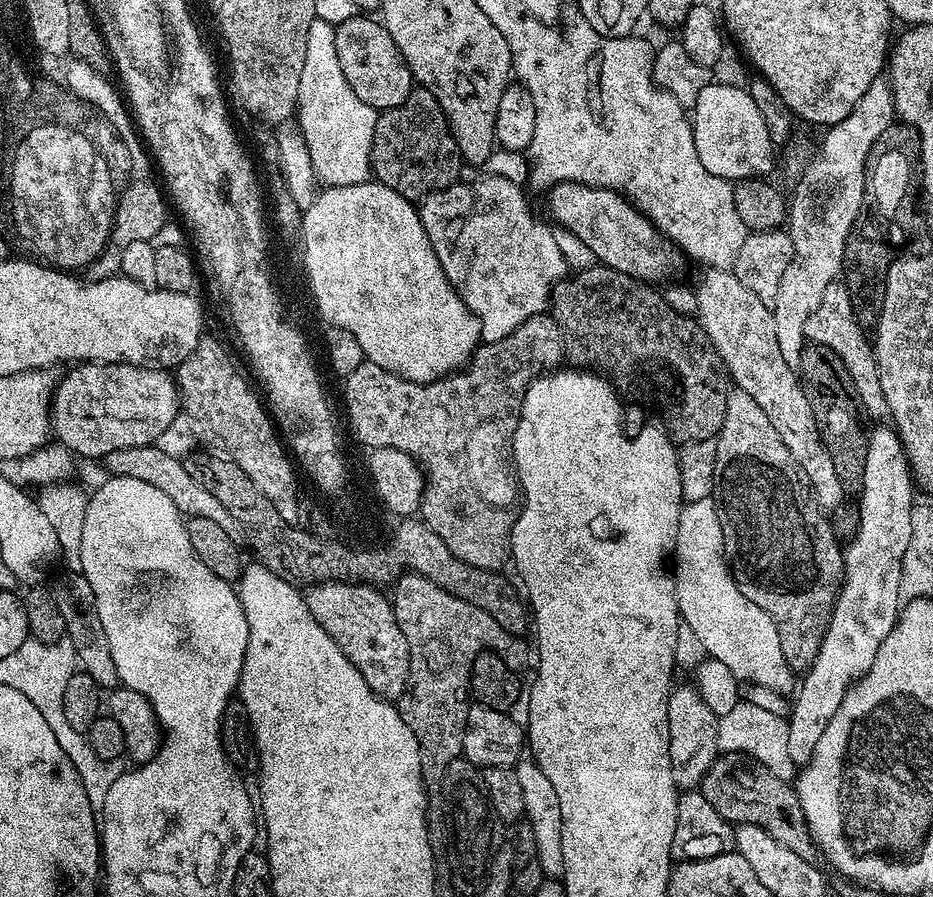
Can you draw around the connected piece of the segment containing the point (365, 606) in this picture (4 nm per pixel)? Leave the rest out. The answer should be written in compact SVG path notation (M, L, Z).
M351 579L322 580L304 592L304 601L314 614L314 622L338 642L338 650L354 662L358 674L366 678L366 686L383 700L399 701L408 685L410 674L410 646L398 618L394 618L392 601L379 587L353 582Z

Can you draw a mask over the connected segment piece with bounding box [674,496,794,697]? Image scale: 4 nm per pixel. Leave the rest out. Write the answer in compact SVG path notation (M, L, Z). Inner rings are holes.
M712 496L687 501L680 509L674 575L680 619L687 631L688 628L692 631L693 638L708 651L705 653L711 659L723 662L737 681L745 685L757 684L768 692L791 697L794 673L788 667L786 654L782 654L778 630L770 614L766 614L762 606L754 606L754 602L750 602L750 598L738 590L728 567L728 557L724 554L722 522Z

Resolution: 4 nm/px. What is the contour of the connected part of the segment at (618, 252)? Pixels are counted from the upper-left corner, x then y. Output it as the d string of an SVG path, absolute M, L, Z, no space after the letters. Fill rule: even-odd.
M572 182L556 184L553 188L547 189L546 196L548 196L548 208L552 211L553 218L561 224L560 228L565 233L581 239L586 244L586 250L590 250L590 254L599 263L610 266L622 274L630 274L630 278L643 280L644 283L653 286L659 285L659 280L672 282L679 277L676 275L683 270L686 263L680 249L669 243L664 234L627 196L621 196L609 188L595 188Z

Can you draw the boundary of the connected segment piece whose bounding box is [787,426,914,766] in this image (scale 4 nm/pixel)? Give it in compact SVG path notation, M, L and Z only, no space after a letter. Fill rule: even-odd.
M895 427L871 429L868 432L868 449L866 450L866 470L864 471L864 482L860 496L860 525L856 528L856 537L852 542L844 548L844 582L840 592L836 596L836 605L832 611L832 617L828 623L826 634L822 638L822 646L818 650L818 654L814 658L814 662L807 672L803 675L801 682L794 692L792 704L792 716L787 717L789 726L789 758L796 766L803 766L808 763L810 757L814 754L814 746L818 746L818 738L822 738L822 730L826 730L826 722L830 722L830 718L834 718L834 710L838 710L838 706L842 706L842 698L848 693L848 689L856 683L858 677L866 670L870 670L870 666L874 662L874 658L878 654L878 650L882 646L882 642L886 642L886 634L890 634L890 630L896 625L896 617L900 615L902 601L900 598L900 575L902 574L902 562L906 554L906 546L910 546L910 510L914 503L914 481L912 478L912 469L908 466L908 459L904 453L904 447L900 442L900 436L897 435Z

